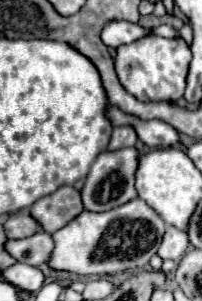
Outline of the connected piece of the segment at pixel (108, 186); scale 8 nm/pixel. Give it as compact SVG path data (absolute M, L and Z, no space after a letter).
M134 147L122 149L122 151L104 151L94 161L86 183L82 187L82 203L88 211L110 211L114 207L120 207L122 203L128 203L136 197L134 189L134 167L138 165L138 151Z

